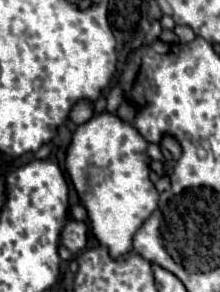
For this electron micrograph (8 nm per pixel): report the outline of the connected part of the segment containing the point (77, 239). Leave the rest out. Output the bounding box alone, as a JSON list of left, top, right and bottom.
[61,220,87,254]

